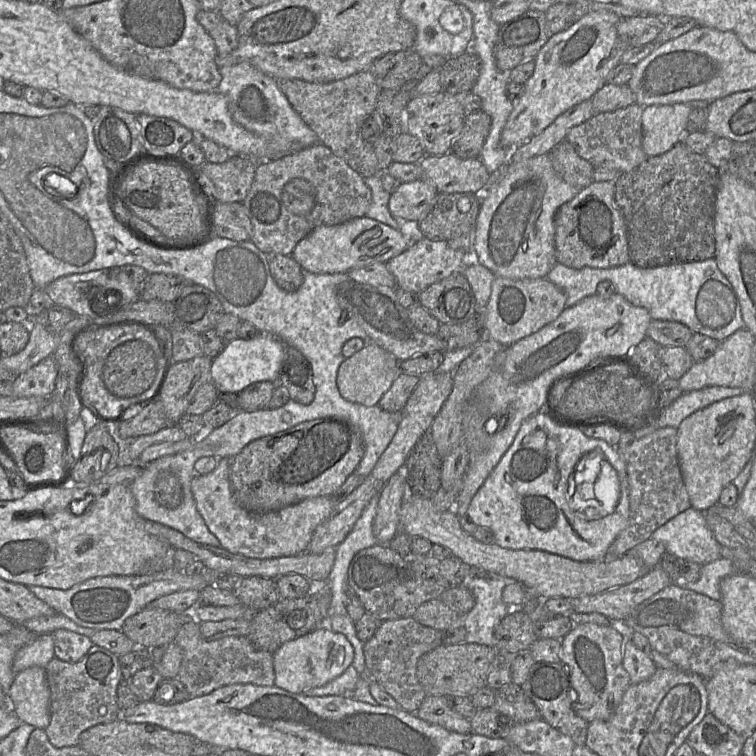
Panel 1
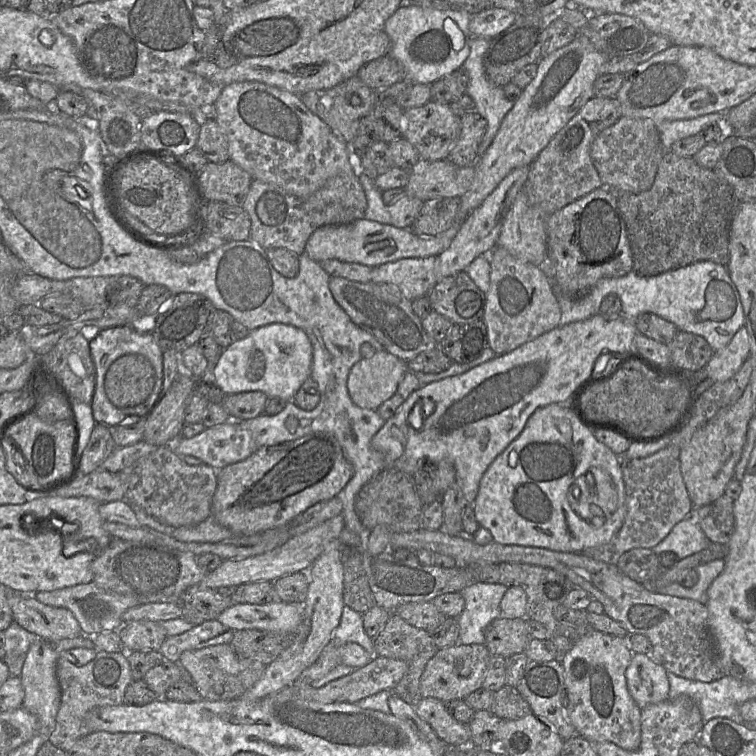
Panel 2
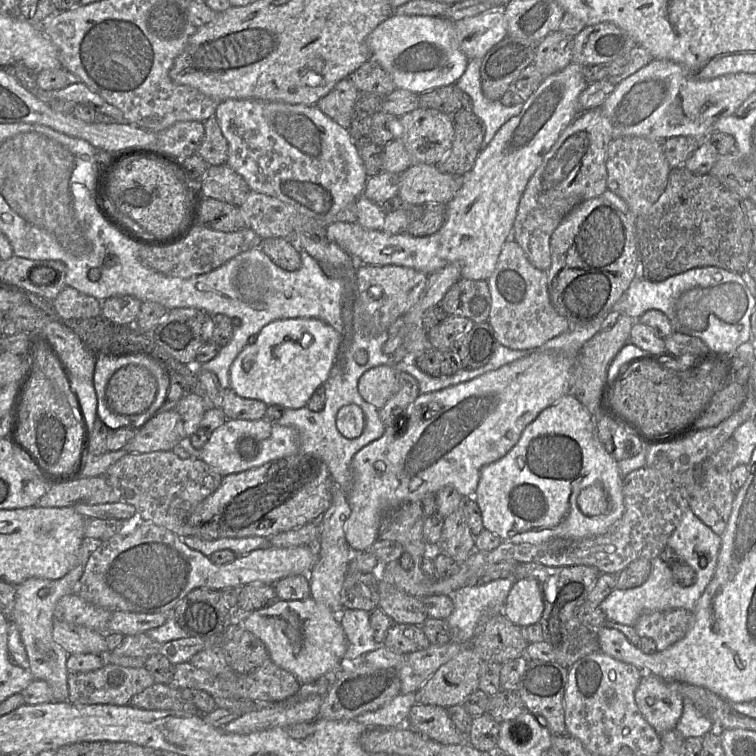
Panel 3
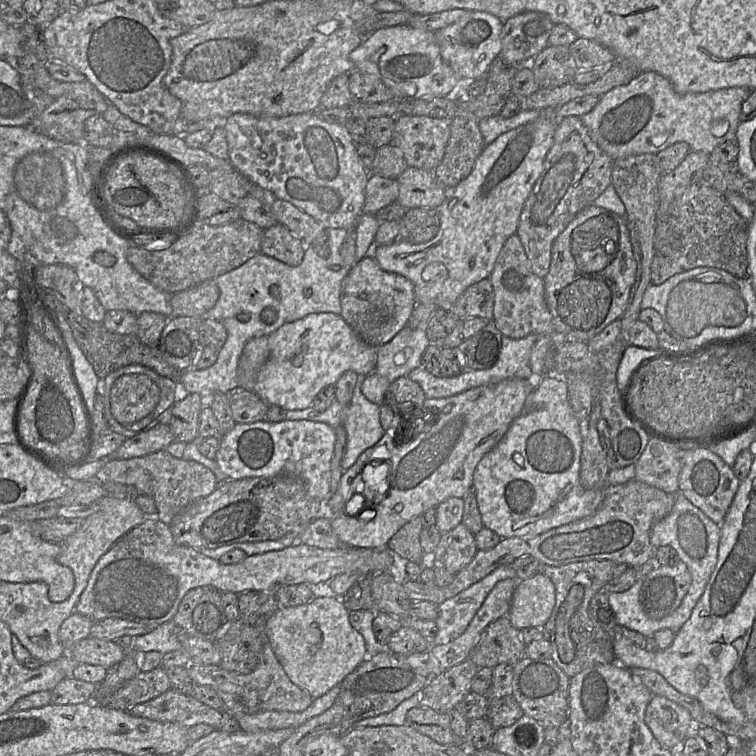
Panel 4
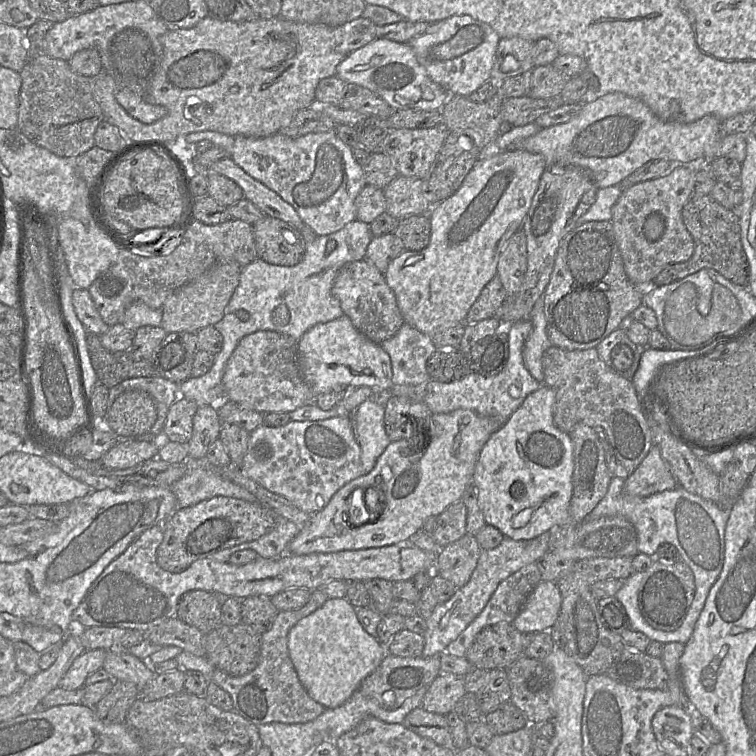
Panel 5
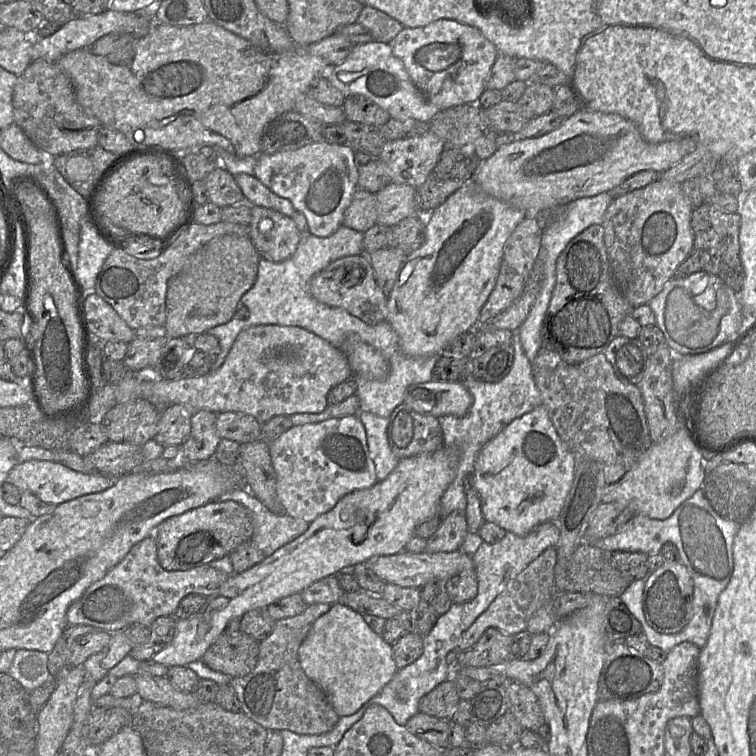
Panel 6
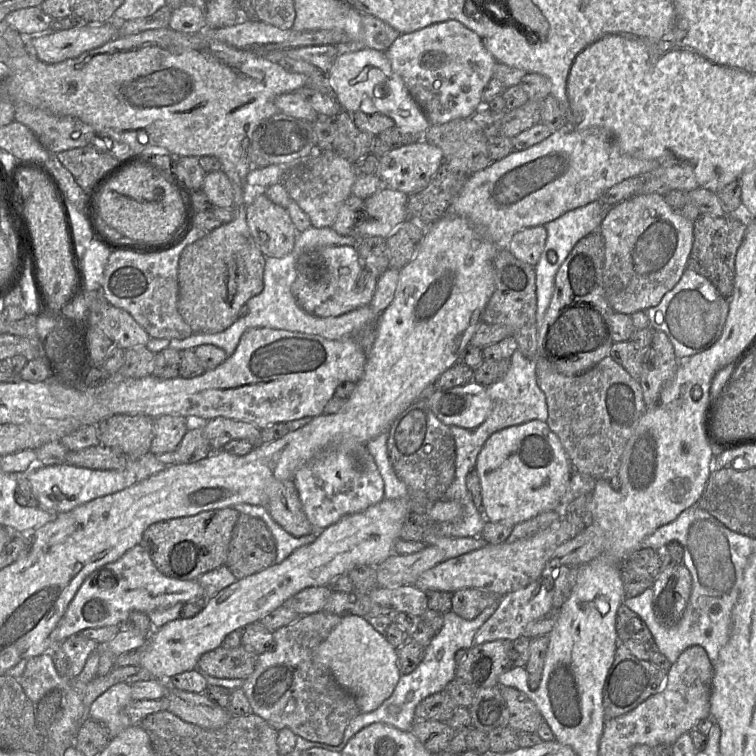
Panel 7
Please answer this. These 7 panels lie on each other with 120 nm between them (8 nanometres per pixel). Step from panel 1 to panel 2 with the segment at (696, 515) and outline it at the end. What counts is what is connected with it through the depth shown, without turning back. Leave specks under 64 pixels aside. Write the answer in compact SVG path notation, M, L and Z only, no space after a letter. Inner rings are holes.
M691 514L678 522L653 550L658 555L673 552L682 559L706 549L711 543Z

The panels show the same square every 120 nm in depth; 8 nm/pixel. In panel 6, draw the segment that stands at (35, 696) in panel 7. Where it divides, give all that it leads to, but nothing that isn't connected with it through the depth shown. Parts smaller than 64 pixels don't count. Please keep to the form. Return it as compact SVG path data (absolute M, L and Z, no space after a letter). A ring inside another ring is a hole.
M17 649L8 675L27 692L44 685L51 675L47 668L48 653L38 650Z

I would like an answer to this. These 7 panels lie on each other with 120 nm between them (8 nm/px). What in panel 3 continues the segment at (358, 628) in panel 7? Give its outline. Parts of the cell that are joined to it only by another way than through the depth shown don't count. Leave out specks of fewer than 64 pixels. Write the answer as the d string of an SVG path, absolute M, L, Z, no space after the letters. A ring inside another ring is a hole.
M309 597L303 600L278 600L271 606L236 617L236 622L265 645L269 659L291 673L300 684L317 681L328 673L340 672L348 641L339 617L324 604Z

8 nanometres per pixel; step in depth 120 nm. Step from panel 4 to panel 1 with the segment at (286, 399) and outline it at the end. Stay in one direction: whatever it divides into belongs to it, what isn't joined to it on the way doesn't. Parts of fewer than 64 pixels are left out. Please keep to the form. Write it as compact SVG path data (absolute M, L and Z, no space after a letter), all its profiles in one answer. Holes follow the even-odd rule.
M262 334L253 339L236 339L226 343L223 350L212 360L210 379L220 392L240 393L261 381L277 384L284 360L285 347L277 338Z

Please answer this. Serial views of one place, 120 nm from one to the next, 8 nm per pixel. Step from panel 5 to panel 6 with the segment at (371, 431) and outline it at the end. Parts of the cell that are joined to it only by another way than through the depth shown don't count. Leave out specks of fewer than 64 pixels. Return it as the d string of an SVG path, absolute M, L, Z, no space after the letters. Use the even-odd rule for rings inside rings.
M360 411L358 418L364 426L367 446L375 465L377 480L384 480L397 466L399 459L392 452L387 435L389 418Z

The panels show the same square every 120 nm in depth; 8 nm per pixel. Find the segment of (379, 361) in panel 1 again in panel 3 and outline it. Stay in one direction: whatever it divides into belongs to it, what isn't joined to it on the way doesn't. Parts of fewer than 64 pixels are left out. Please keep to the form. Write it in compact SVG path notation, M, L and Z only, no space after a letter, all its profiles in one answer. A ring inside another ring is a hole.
M379 365L373 367L360 377L358 391L368 403L380 409L397 390L399 371L394 365Z

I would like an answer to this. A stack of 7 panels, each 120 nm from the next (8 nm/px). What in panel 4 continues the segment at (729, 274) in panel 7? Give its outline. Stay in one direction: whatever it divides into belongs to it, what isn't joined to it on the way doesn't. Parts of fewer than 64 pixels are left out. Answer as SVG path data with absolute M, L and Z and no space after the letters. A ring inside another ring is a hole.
M697 182L682 191L670 205L669 210L667 210L667 203L663 203L657 211L650 284L660 285L676 274L697 267L713 267L739 279L749 279L747 239L748 222L734 210L722 193Z

